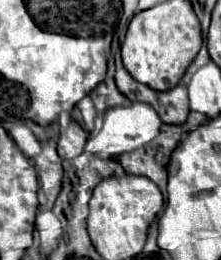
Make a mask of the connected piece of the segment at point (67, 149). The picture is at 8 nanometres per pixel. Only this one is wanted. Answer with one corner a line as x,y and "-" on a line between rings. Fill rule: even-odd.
71,121
69,127
59,137
57,153
61,159
75,159
77,155
83,153
85,143
87,143
87,131
77,121

